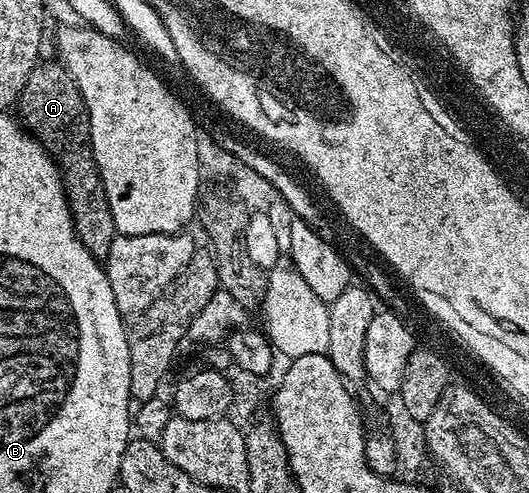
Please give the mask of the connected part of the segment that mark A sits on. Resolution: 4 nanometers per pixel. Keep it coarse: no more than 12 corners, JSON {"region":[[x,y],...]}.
{"region":[[40,60],[18,120],[59,167],[76,235],[105,259],[117,234],[77,83]]}

